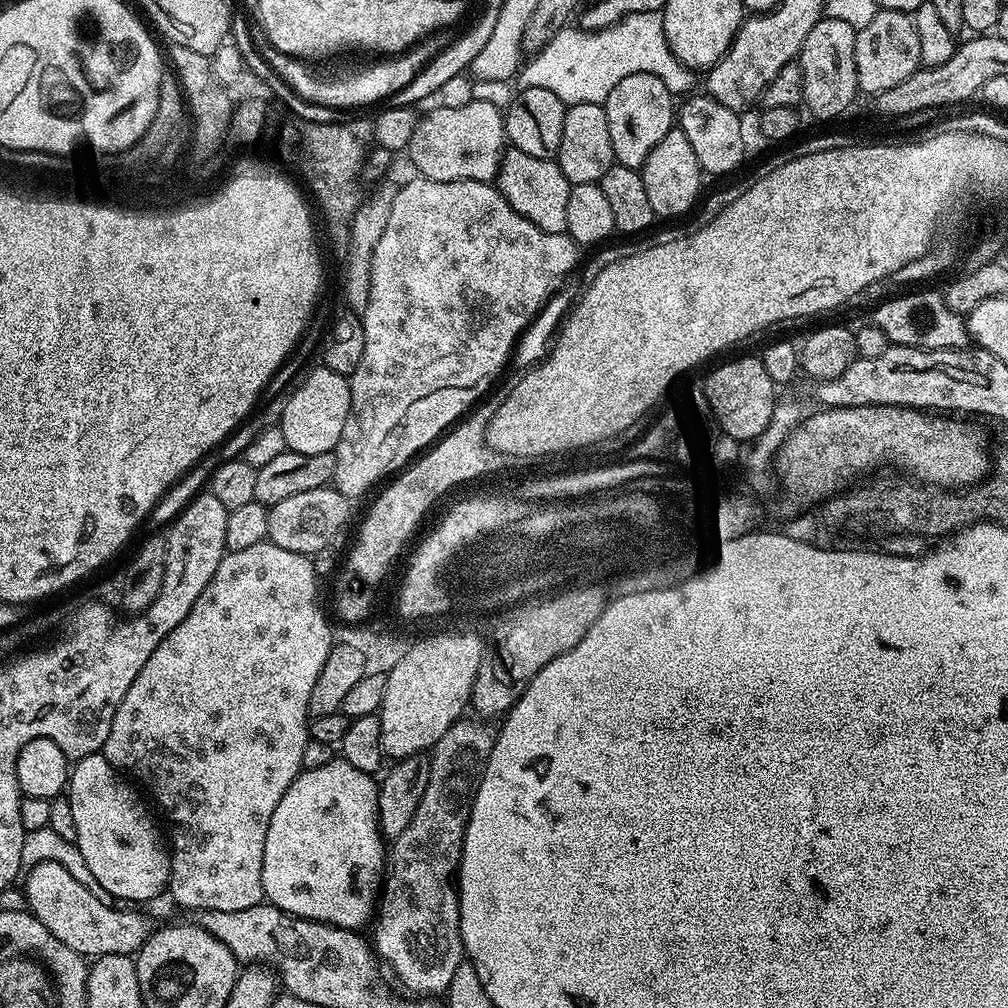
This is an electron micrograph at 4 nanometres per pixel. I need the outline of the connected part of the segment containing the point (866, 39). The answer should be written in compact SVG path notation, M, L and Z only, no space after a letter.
M879 9L866 27L856 33L854 62L858 70L858 89L861 93L875 94L906 82L910 74L921 67L918 50L918 30L911 15L898 10Z

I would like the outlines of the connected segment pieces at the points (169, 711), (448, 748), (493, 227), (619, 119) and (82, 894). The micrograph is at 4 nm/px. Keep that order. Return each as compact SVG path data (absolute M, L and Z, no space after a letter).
M265 542L246 546L246 550L225 551L222 562L218 562L218 570L214 570L214 578L206 582L206 590L198 594L198 602L190 606L190 614L186 614L186 618L182 618L182 622L178 622L178 626L174 626L174 630L170 630L170 634L158 642L158 650L146 658L146 666L142 666L142 670L138 670L138 678L130 682L130 690L126 690L126 698L122 698L122 706L118 706L112 719L102 755L133 781L141 780L152 791L161 810L168 815L172 840L170 836L166 892L167 895L172 895L174 903L181 904L184 908L193 908L193 913L250 910L250 906L265 903L262 858L266 850L266 830L270 830L270 818L274 818L274 809L278 802L282 802L282 794L290 790L302 771L302 750L306 750L306 742L310 738L310 693L314 691L314 682L318 682L318 674L322 674L322 666L326 666L326 658L334 643L332 628L316 597L316 584L318 577L312 568L311 559L302 554L294 554L294 550L282 550L282 546Z
M461 718L450 726L450 730L446 730L446 734L442 734L440 741L436 743L435 748L431 749L430 759L430 782L426 782L426 790L422 794L422 802L418 802L418 810L414 810L414 818L410 818L410 826L406 826L406 830L402 830L402 834L398 834L390 844L390 851L386 856L386 867L382 877L382 891L378 897L378 911L374 916L374 925L376 929L370 935L371 943L374 945L374 951L381 961L384 960L392 967L392 972L396 975L396 980L405 988L405 993L411 994L416 998L436 998L445 992L450 986L450 978L454 975L454 970L458 970L458 966L465 960L464 943L462 942L462 934L460 933L460 893L458 891L458 873L460 871L460 859L462 858L462 846L464 845L464 831L468 825L470 818L470 810L472 803L476 797L476 791L480 785L480 775L486 770L486 762L490 758L490 750L496 741L496 732L491 728L491 723L485 722L480 718Z
M423 178L415 179L404 189L401 187L397 191L394 206L390 210L390 219L386 222L386 230L382 230L382 238L378 238L378 246L374 246L374 258L370 266L370 302L366 302L366 310L362 314L364 326L362 362L358 362L358 370L350 378L352 409L346 418L342 438L334 449L336 453L334 486L349 498L360 496L363 492L370 491L372 487L375 489L385 478L399 473L409 461L419 457L429 445L445 435L450 426L455 425L477 403L475 400L495 382L496 375L504 368L504 363L509 363L513 349L523 335L524 329L536 319L537 313L551 299L553 293L565 287L564 279L571 274L572 267L576 264L578 245L571 236L562 232L550 234L534 226L534 222L518 214L518 210L514 210L514 206L506 202L500 189L491 183L483 180L434 182Z
M630 74L630 78L622 78L614 90L604 100L606 122L610 125L610 146L614 146L616 163L627 168L641 169L654 146L666 138L666 134L674 127L674 97L670 90L666 90L666 82L654 74Z
M38 862L27 869L23 880L22 891L28 899L28 911L38 918L38 922L42 922L42 926L46 926L46 930L50 930L50 934L54 934L54 938L58 938L58 942L70 946L70 950L79 956L132 956L139 952L154 931L153 925L148 925L142 913L111 908L107 899L90 894L90 890L86 890L86 886L82 886L82 882L78 882L78 878L74 878L74 874L58 862Z

